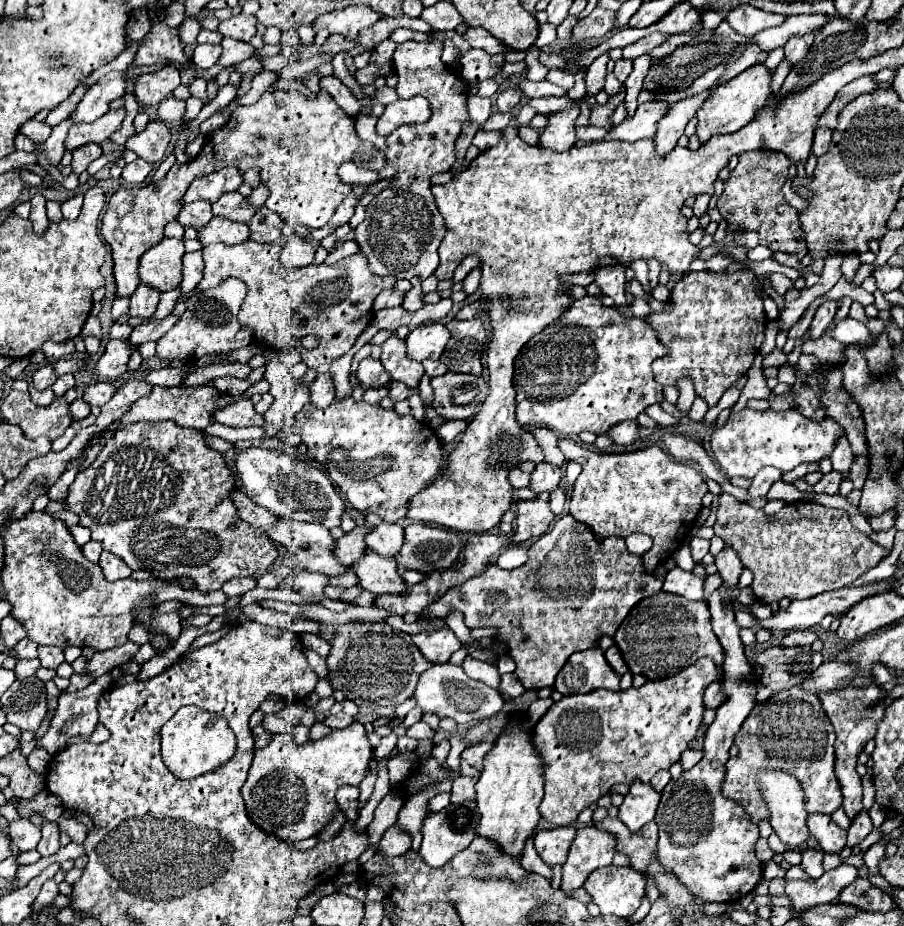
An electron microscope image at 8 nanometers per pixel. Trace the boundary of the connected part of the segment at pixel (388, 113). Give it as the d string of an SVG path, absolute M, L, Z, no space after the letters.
M410 97L410 99L398 99L396 103L386 105L384 115L378 119L376 131L378 135L388 137L392 131L396 131L402 125L418 125L426 123L430 117L430 107L424 97Z

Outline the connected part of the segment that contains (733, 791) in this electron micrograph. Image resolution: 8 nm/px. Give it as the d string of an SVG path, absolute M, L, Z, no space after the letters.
M804 685L782 689L768 701L758 703L736 733L734 745L740 749L740 753L730 757L726 763L722 795L742 803L750 821L760 823L768 819L770 811L762 797L756 775L760 771L786 771L800 781L808 813L830 815L842 805L840 785L834 775L834 739L836 735L832 723L816 695L812 695Z

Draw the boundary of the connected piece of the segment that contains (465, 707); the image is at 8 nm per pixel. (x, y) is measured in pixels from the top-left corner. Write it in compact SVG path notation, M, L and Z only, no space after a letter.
M454 663L434 665L432 669L424 671L414 689L414 699L416 699L416 707L420 707L424 713L434 713L440 719L450 717L462 725L468 725L472 721L480 721L480 719L488 719L494 713L498 713L504 705L504 699L496 689L488 687L482 681L470 679L464 673L464 669Z

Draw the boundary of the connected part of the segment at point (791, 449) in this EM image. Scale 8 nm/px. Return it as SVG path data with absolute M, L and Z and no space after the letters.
M746 407L738 413L732 413L726 425L712 433L710 449L720 469L728 477L738 475L752 479L762 467L768 465L780 471L790 471L802 463L820 463L820 459L832 455L842 435L844 427L828 415L822 421L814 421L798 413L796 407L790 407L786 411L754 411Z

